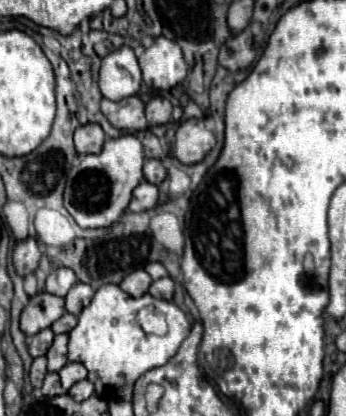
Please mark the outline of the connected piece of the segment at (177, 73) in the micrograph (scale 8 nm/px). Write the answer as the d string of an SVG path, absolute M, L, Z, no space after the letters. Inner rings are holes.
M158 36L154 40L154 44L142 54L142 60L138 58L138 64L142 64L142 80L146 84L150 84L152 88L156 88L156 90L170 90L170 88L174 88L176 84L180 84L186 78L186 70L188 70L180 46L176 42L164 38L164 36Z

